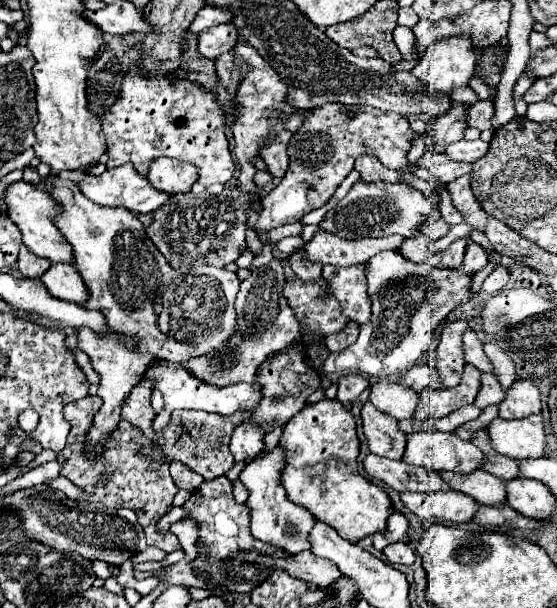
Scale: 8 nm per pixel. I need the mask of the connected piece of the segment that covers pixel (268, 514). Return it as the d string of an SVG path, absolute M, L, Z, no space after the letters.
M276 446L272 450L262 450L250 464L244 466L240 480L250 490L248 506L252 510L252 534L264 542L272 542L274 546L286 550L288 554L296 554L302 550L310 550L308 532L314 526L314 516L296 504L292 504L280 484L280 476L286 468L286 450Z

